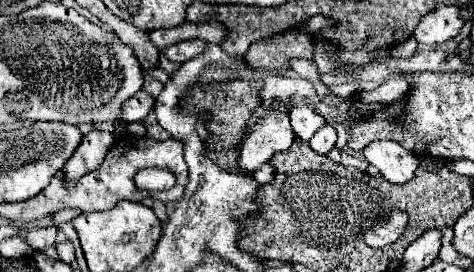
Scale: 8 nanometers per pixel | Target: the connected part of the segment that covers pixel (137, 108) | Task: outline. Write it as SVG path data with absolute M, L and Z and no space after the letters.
M136 92L128 102L126 106L122 106L122 112L120 112L120 118L118 122L126 122L126 124L132 124L132 122L140 122L150 110L152 110L152 104L154 98L146 92Z

